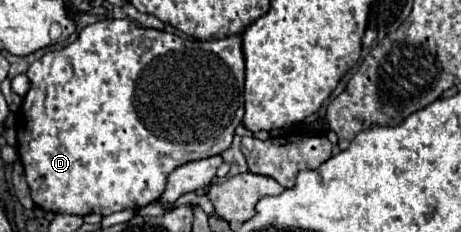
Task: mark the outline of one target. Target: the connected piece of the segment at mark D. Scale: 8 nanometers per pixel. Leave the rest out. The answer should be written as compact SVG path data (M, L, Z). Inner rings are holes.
M129 18L99 20L91 26L87 26L85 30L81 30L81 34L77 36L75 42L35 60L29 66L27 76L31 80L31 86L29 86L27 96L23 98L23 104L21 104L19 116L17 116L17 150L19 150L19 158L23 162L23 168L25 168L25 178L27 178L29 190L31 190L33 204L47 212L55 212L55 214L65 212L65 214L85 216L85 214L97 212L101 216L109 216L119 210L143 208L151 202L157 202L165 190L167 176L175 168L179 168L185 162L209 158L209 156L215 156L215 154L221 154L223 150L227 150L235 136L235 128L243 120L245 58L243 58L241 38L237 38L237 36L203 42L203 40L195 40L195 38L179 38L177 34L169 34L169 32L161 32L161 30L143 28Z

